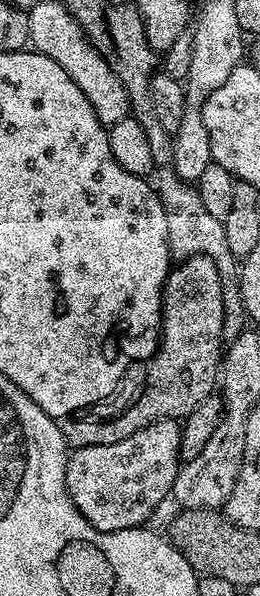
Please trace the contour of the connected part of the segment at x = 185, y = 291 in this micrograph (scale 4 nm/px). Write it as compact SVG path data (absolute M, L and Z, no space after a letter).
M207 256L178 261L170 269L161 292L161 332L157 350L144 367L145 387L127 395L125 402L117 396L60 419L66 447L78 450L95 444L119 444L119 440L135 436L135 432L153 422L162 422L164 418L184 420L203 400L214 397L226 341L224 290L216 264Z

